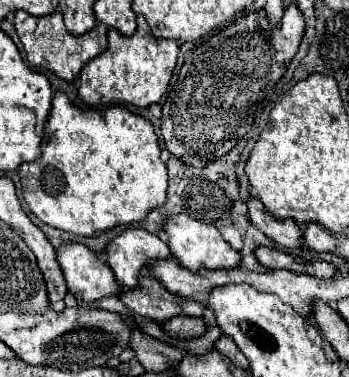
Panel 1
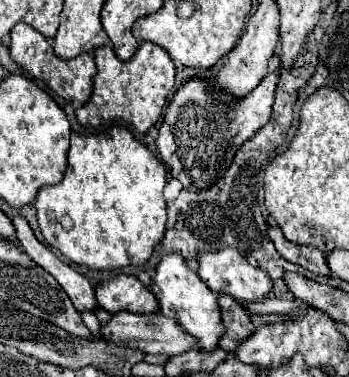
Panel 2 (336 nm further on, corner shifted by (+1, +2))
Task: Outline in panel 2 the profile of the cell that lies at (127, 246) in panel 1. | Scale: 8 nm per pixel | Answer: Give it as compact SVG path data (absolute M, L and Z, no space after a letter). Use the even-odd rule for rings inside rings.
M166 254L162 258L162 262L156 268L152 292L160 302L162 314L174 318L184 332L188 332L190 336L196 338L196 342L202 350L212 352L218 348L218 340L224 336L218 296L216 296L216 292L208 290L208 286L204 286L204 282L198 278L196 272L192 272L188 268L186 260L180 254Z

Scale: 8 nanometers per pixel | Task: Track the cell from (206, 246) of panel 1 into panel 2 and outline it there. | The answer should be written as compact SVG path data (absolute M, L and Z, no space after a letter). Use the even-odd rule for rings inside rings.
M222 248L222 250L216 250L216 252L204 252L198 256L198 276L206 282L206 286L212 290L212 292L226 292L230 294L234 300L238 302L258 302L258 300L264 300L272 288L272 280L270 276L260 270L260 268L254 268L236 248Z

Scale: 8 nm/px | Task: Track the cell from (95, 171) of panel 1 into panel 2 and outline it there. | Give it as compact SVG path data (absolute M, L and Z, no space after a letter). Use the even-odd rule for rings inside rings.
M112 126L108 132L94 136L72 134L68 152L68 168L64 180L56 186L44 186L36 196L38 224L44 240L60 250L70 262L84 264L94 270L118 270L124 266L140 266L150 260L156 244L164 236L166 202L162 188L166 184L164 164L140 144L126 128Z

